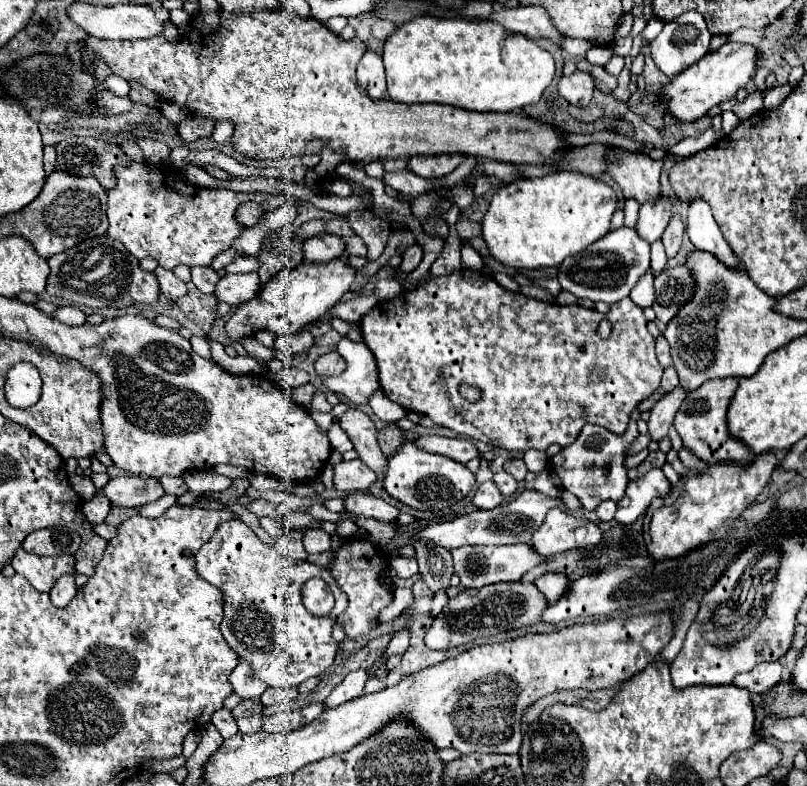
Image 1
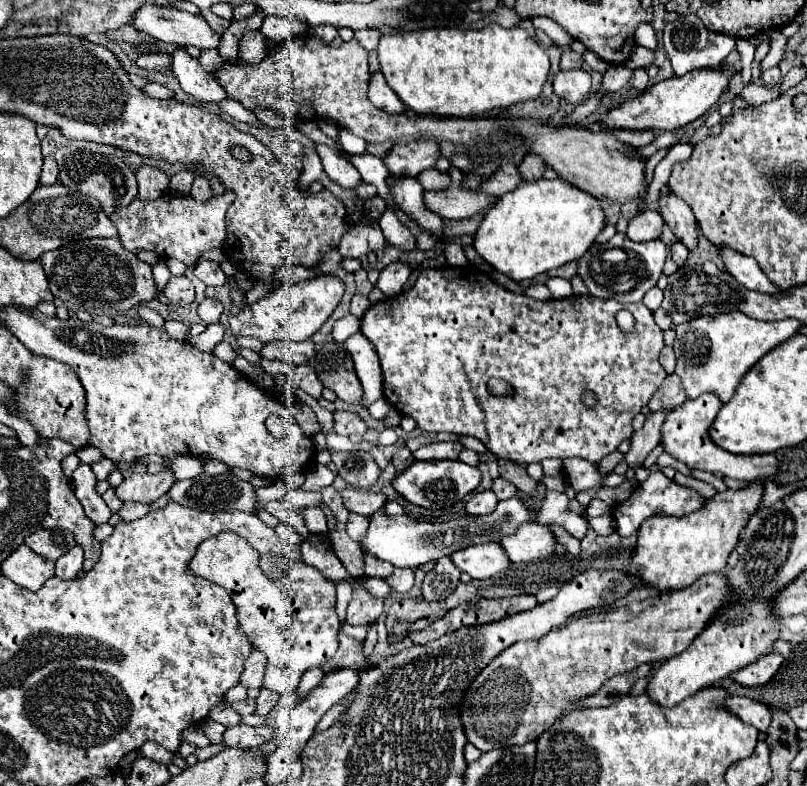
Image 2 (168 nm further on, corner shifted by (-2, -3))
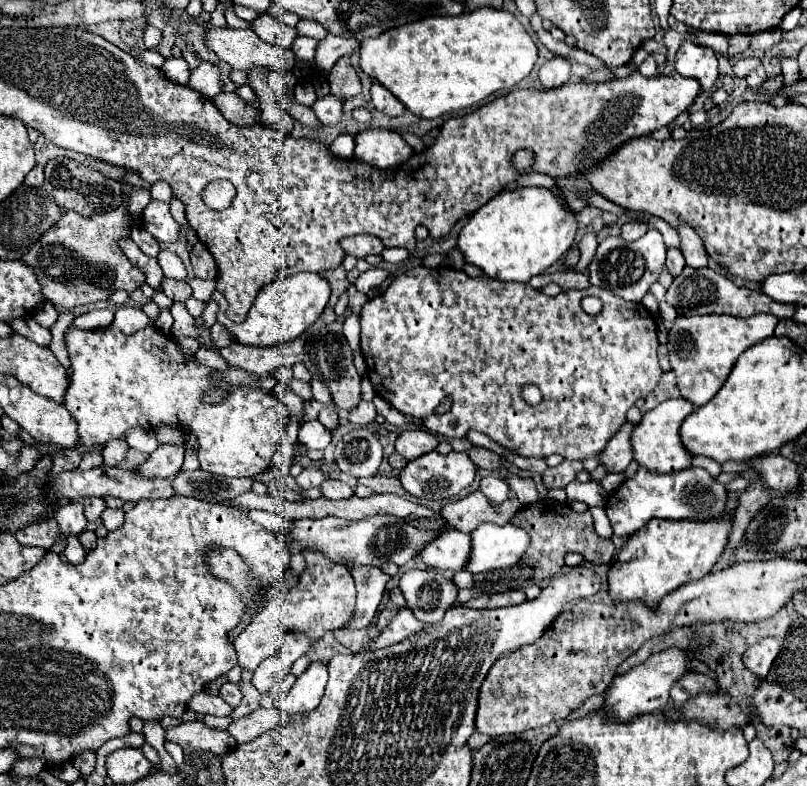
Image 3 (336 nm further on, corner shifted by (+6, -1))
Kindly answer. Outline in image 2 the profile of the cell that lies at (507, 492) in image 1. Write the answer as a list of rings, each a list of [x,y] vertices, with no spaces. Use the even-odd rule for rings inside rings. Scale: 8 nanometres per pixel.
[[[505,478],[493,480],[493,488],[491,488],[491,490],[497,494],[499,500],[507,500],[507,498],[511,498],[511,496],[517,494],[517,488],[515,488],[511,482],[507,482]]]

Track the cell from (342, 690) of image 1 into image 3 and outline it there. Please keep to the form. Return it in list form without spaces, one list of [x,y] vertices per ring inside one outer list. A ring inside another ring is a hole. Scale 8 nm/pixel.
[[[311,662],[307,672],[301,674],[287,696],[279,698],[275,704],[285,714],[303,714],[317,708],[327,686],[327,664]]]

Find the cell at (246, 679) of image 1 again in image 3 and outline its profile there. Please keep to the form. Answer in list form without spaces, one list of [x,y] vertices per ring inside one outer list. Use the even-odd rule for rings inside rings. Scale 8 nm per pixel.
[[[305,548],[303,556],[307,566],[299,578],[299,584],[293,586],[287,594],[279,594],[277,598],[273,598],[261,610],[261,614],[253,618],[251,624],[233,640],[243,670],[255,670],[265,658],[273,656],[281,646],[281,636],[289,630],[305,630],[307,636],[319,640],[329,630],[335,632],[349,628],[357,602],[353,576],[343,564],[335,564],[327,560],[327,556],[323,556],[317,550]]]

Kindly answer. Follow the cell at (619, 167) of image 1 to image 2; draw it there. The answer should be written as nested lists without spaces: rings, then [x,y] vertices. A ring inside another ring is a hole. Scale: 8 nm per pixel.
[[[661,196],[661,216],[665,224],[675,232],[675,236],[689,248],[697,248],[697,220],[693,210],[677,196]]]

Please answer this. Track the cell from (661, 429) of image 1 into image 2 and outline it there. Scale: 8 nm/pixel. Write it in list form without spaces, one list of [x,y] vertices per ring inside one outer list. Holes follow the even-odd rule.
[[[667,410],[661,412],[651,412],[643,424],[641,430],[635,430],[631,436],[631,448],[625,454],[625,460],[629,464],[629,468],[639,468],[643,464],[643,460],[647,458],[647,454],[661,442],[661,426],[665,422]]]

